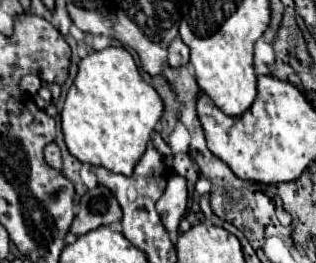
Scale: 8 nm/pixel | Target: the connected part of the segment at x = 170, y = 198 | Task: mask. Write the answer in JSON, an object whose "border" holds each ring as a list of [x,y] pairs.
{"border":[[[171,175],[165,193],[157,201],[157,213],[169,235],[177,235],[179,221],[187,209],[187,183],[179,175]]]}

